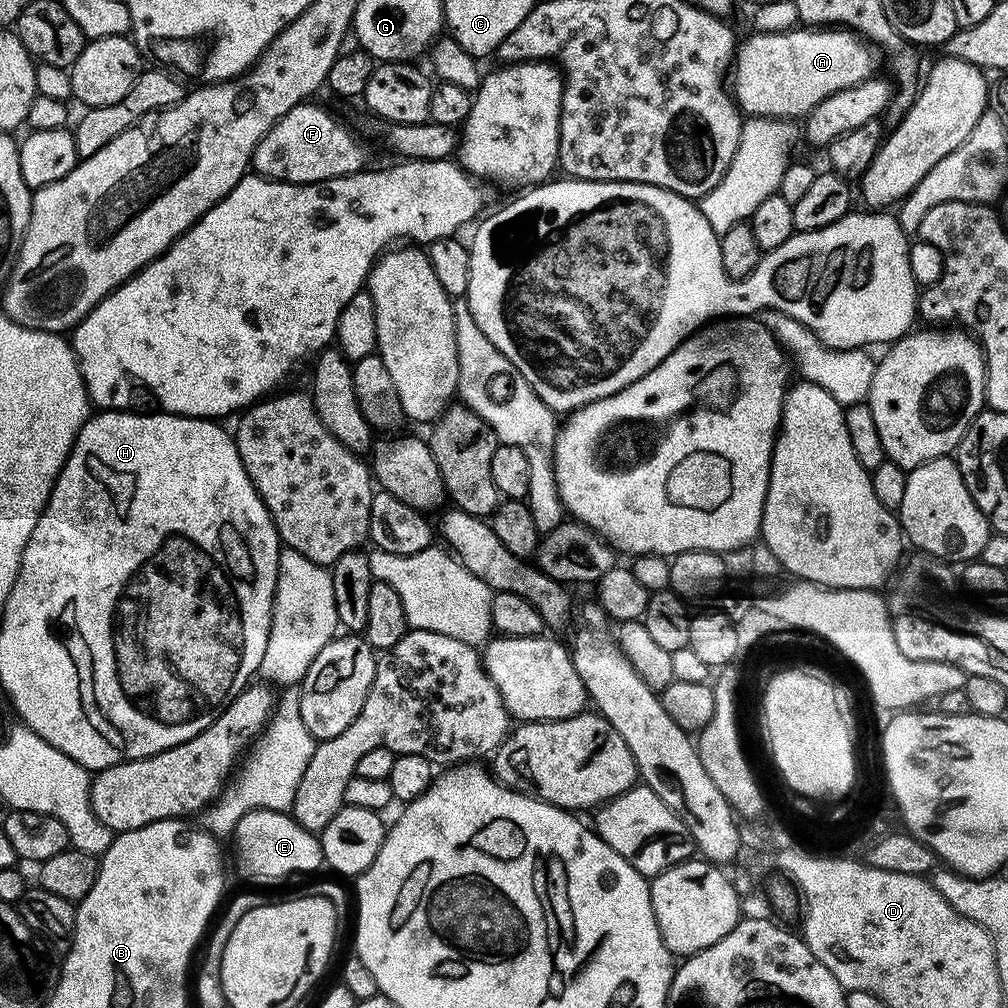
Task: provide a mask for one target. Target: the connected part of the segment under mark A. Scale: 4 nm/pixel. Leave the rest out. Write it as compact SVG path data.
M797 26L786 32L752 34L736 49L734 75L730 80L734 98L741 113L749 117L807 117L826 98L853 88L873 75L871 50L851 30L825 31L820 26Z

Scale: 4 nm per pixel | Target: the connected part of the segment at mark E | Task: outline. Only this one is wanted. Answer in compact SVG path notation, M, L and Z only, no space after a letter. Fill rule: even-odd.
M255 808L242 814L242 818L238 818L236 831L230 837L230 843L236 847L236 868L244 880L280 880L283 876L316 872L325 867L319 835L303 828L288 812Z

